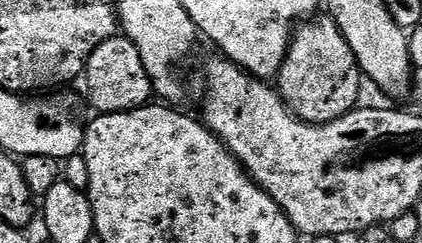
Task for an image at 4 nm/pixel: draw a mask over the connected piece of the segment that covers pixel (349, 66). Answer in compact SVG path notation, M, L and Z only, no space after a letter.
M315 16L295 29L284 64L278 70L276 89L286 107L300 120L328 124L359 105L362 82L364 75L356 56L333 18Z

